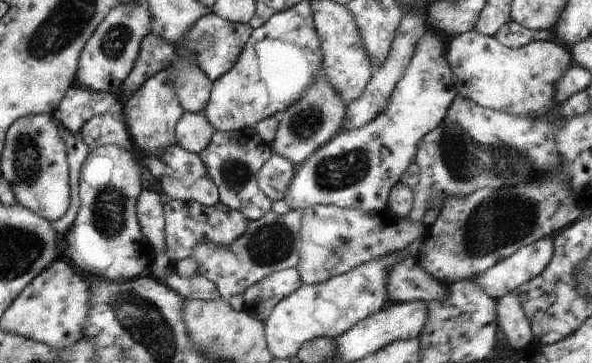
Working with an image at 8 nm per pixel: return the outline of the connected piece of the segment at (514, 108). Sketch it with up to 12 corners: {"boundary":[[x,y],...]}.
{"boundary":[[451,39],[458,96],[541,117],[570,67],[563,44]]}

